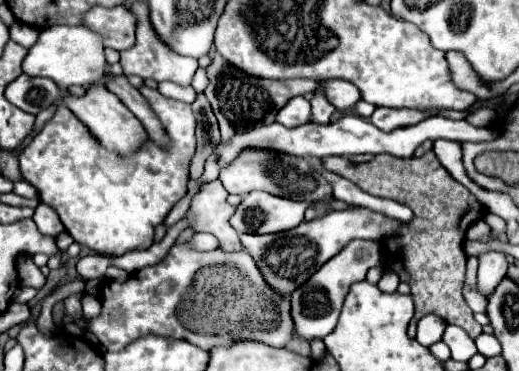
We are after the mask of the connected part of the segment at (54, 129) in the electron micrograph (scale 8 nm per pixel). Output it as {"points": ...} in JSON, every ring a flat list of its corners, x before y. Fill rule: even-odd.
{"points":[[145,85,139,87,139,93,147,99,153,113,161,121,169,137,169,145,161,147,153,139,147,139,131,155,109,153,65,105,59,105,55,115,43,125,43,129,31,139,31,143,19,155,23,179,37,189,39,199,45,205,53,207,59,213,59,219,65,225,67,233,77,243,87,245,99,255,113,257,123,255,127,251,149,249,153,245,153,229,159,223,163,223,171,207,187,195,189,165,195,155,195,117,191,113,191,105,167,99,157,89,149,89]]}

